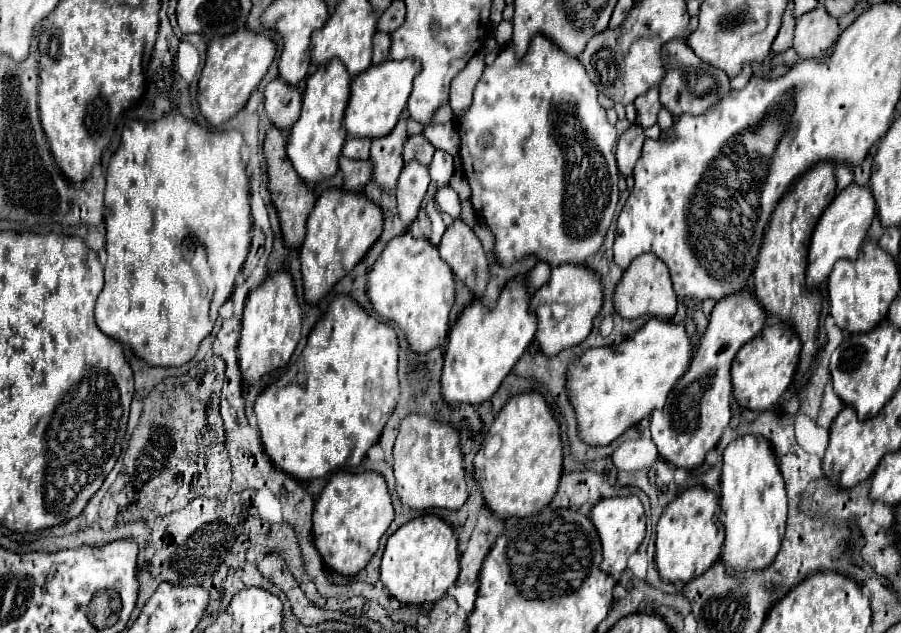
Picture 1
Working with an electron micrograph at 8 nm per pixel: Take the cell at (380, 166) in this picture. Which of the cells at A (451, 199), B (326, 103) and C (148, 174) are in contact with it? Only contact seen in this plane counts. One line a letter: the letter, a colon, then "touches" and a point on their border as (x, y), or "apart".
A: apart
B: apart
C: apart

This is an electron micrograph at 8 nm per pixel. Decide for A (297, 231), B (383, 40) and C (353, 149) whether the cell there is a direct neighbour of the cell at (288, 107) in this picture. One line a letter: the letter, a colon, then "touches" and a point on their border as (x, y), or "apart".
A: touches (278, 128)
B: apart
C: apart

